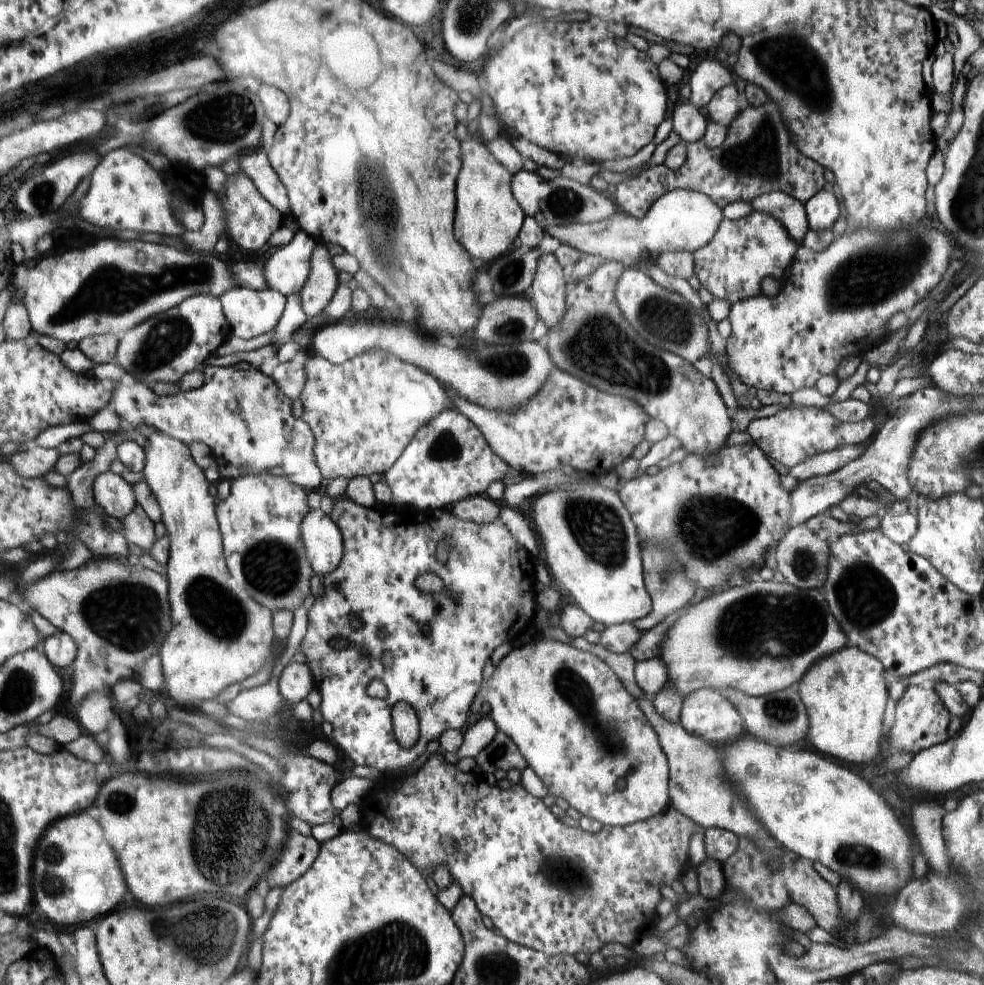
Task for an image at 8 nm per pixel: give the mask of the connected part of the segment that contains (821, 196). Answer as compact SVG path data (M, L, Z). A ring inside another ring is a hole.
M822 190L812 200L803 204L809 228L816 232L830 230L838 218L838 202L834 194Z

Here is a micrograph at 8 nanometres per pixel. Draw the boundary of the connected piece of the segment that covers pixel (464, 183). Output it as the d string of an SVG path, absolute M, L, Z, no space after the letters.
M474 136L462 146L466 146L466 166L462 166L462 178L458 178L456 237L482 267L508 252L518 238L525 211L514 198L513 175L492 156L492 152L474 140Z

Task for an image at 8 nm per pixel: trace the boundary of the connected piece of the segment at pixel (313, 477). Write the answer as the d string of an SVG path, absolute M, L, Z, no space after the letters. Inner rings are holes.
M298 417L279 468L290 482L311 491L318 490L323 477L314 456L314 442L310 426Z

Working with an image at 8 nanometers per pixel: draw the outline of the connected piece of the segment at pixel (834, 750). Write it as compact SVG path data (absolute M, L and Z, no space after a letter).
M846 646L820 658L802 678L798 689L810 720L807 739L811 749L856 764L870 762L878 756L882 720L888 704L884 667L878 658L858 647Z

